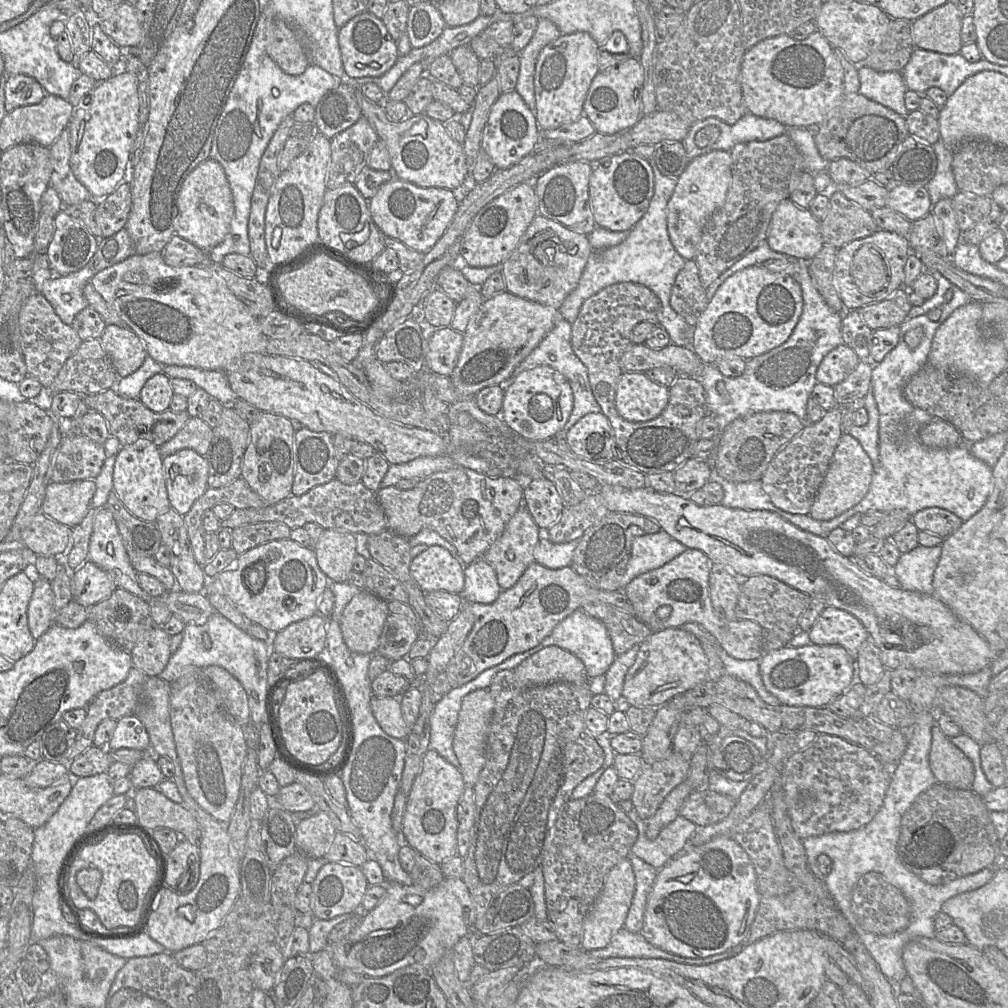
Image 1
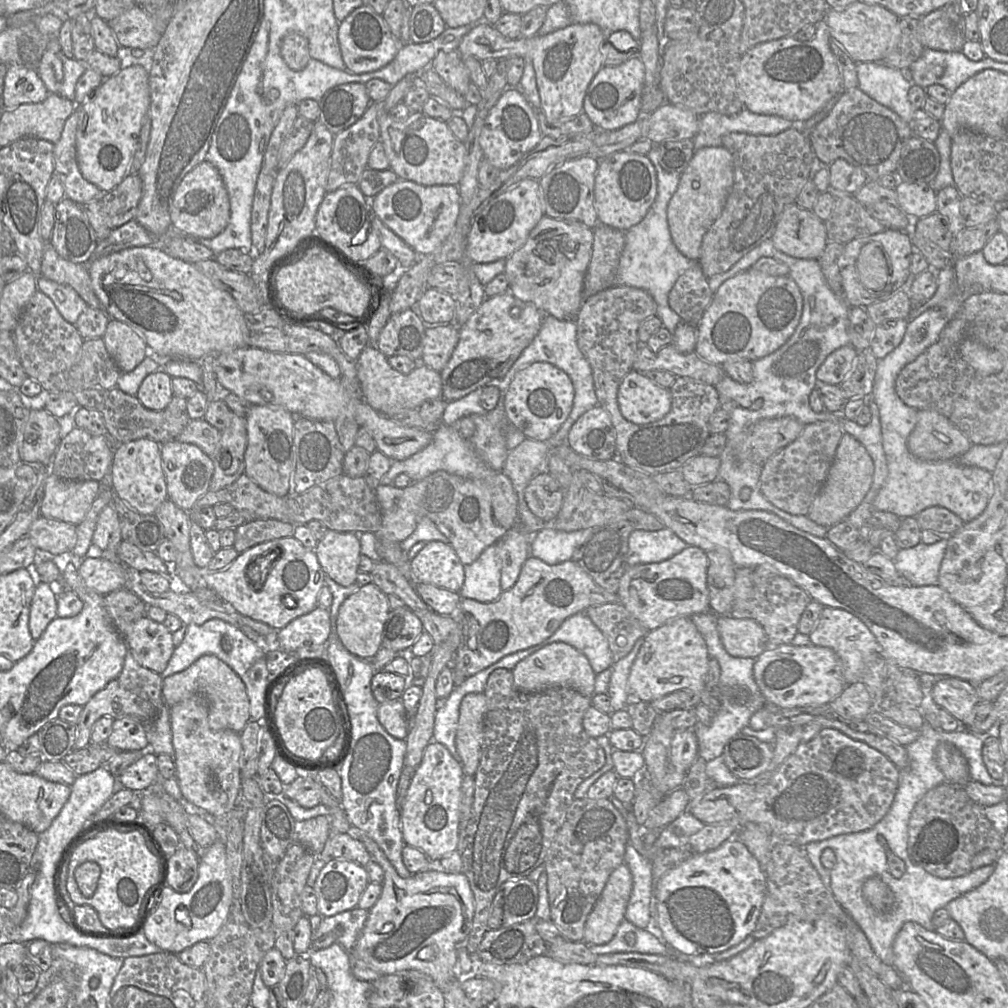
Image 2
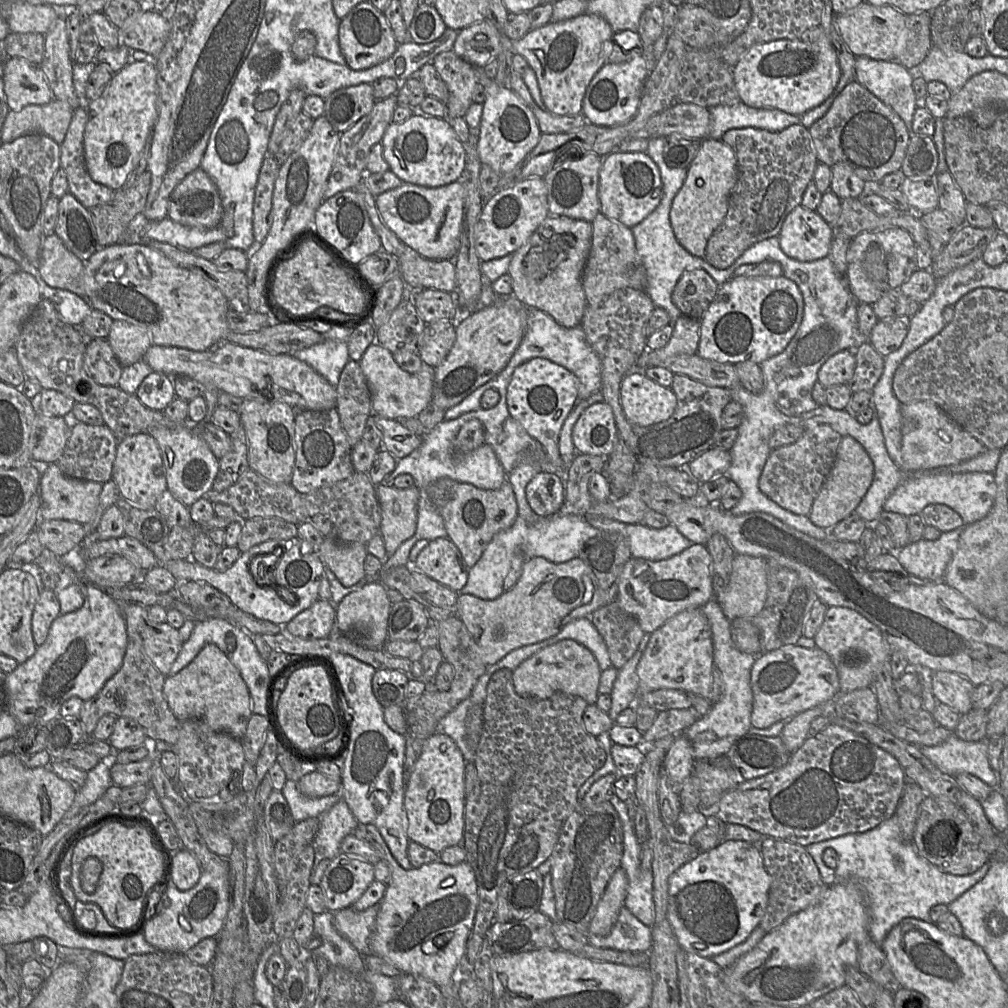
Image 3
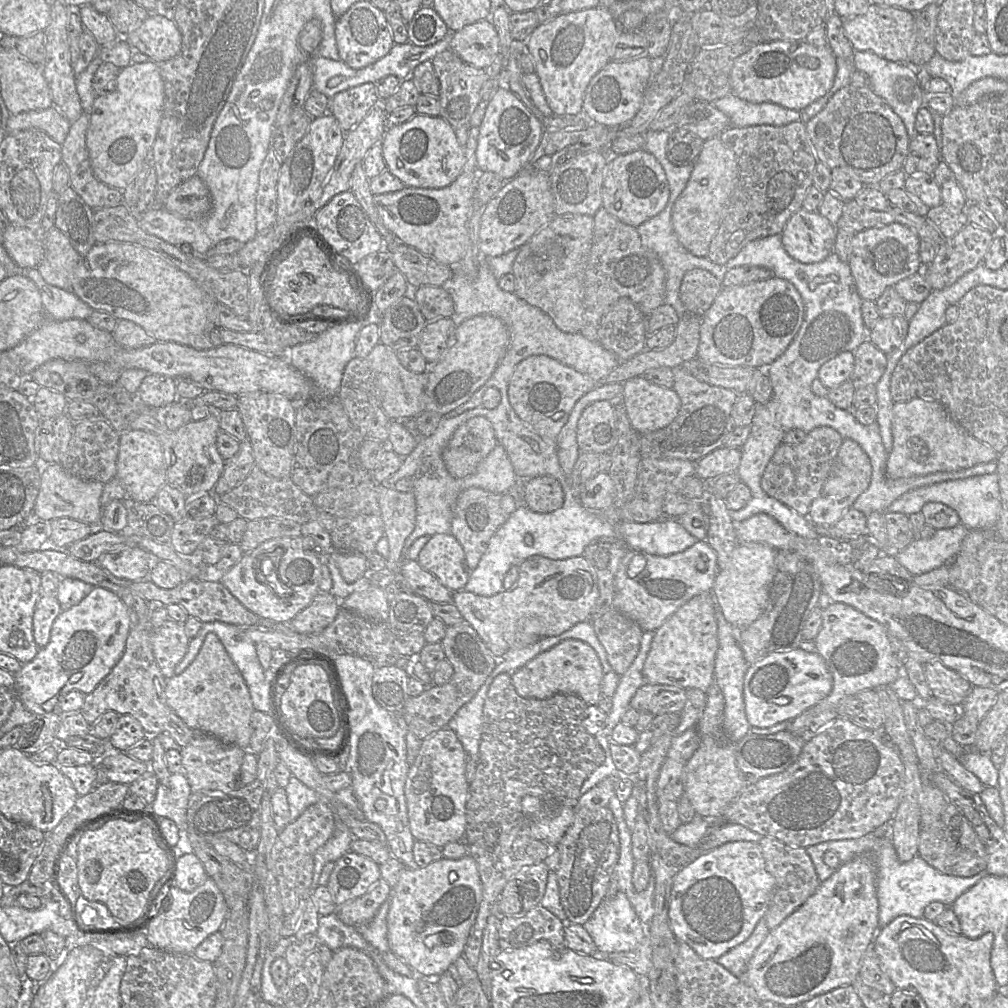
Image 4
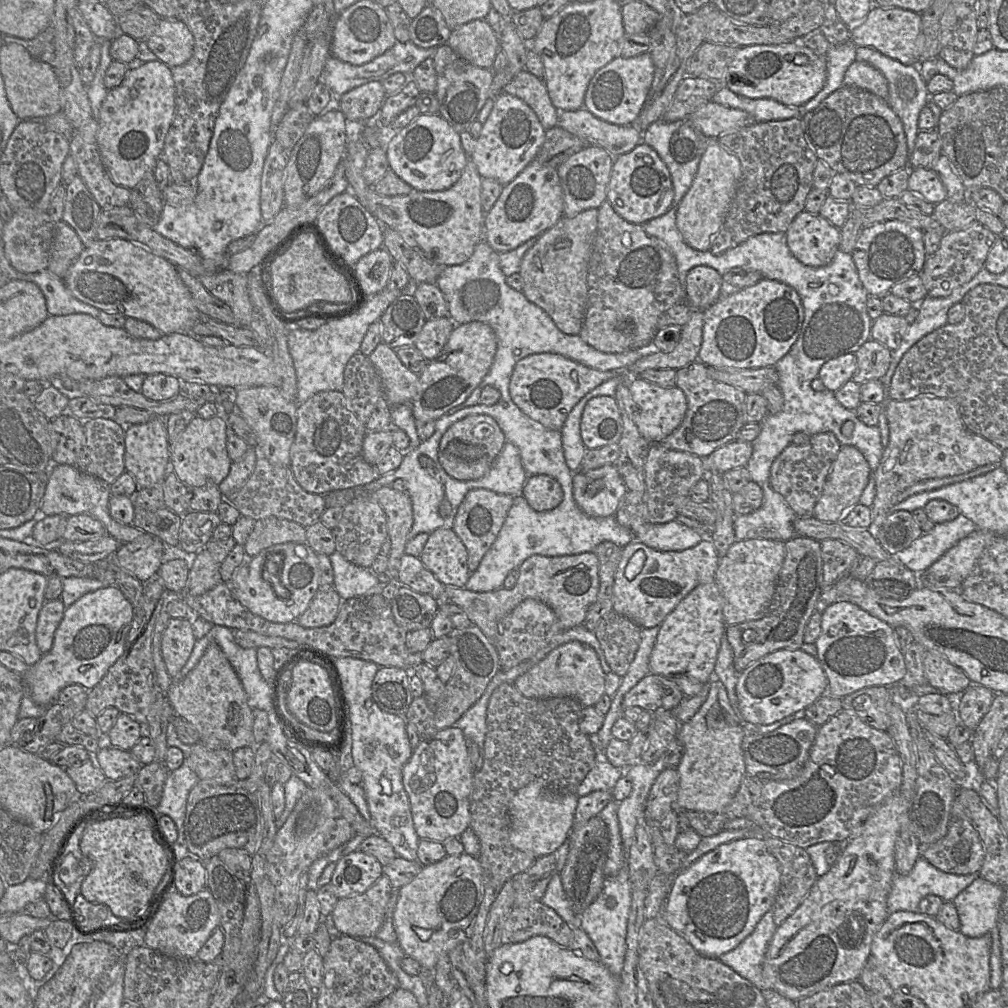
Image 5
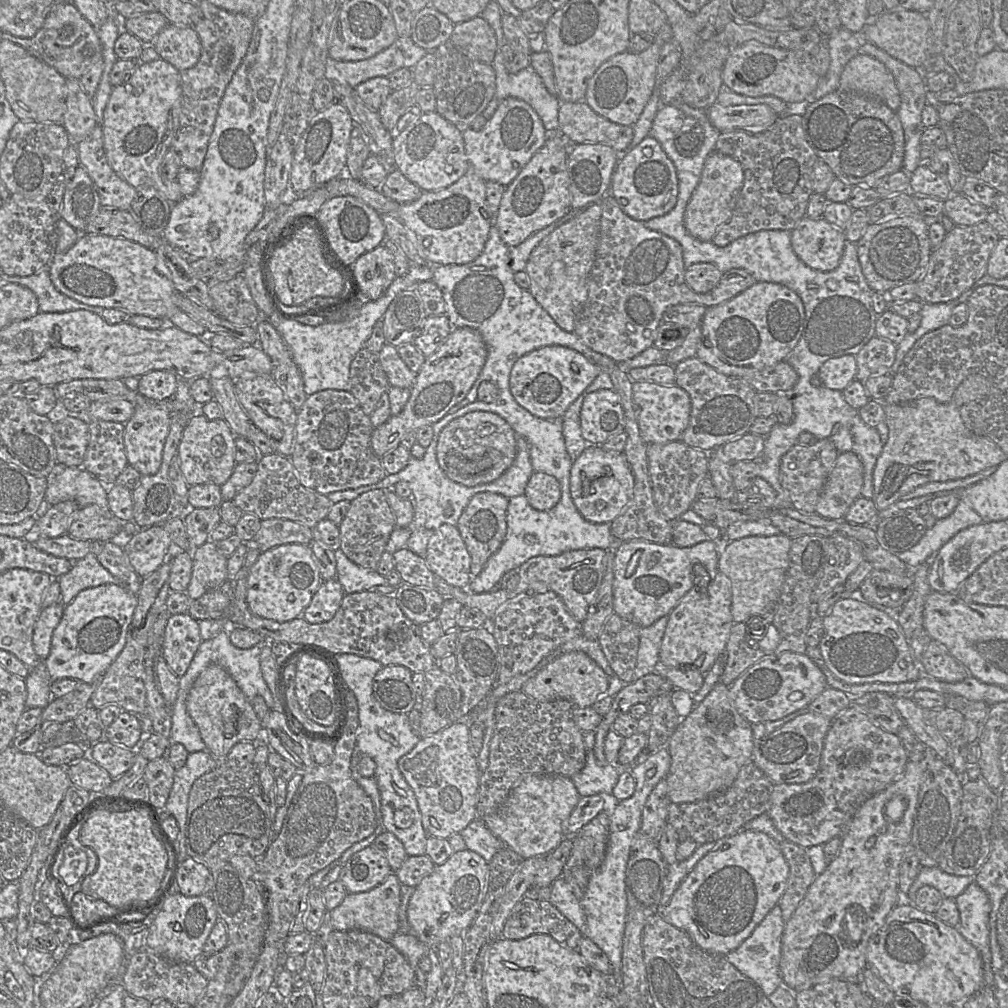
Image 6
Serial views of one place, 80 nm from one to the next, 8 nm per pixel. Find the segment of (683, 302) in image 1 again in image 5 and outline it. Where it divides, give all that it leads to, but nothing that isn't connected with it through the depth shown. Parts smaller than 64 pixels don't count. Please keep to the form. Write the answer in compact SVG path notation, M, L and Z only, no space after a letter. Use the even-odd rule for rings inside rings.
M708 266L692 268L685 278L685 302L704 311L720 298L722 276Z

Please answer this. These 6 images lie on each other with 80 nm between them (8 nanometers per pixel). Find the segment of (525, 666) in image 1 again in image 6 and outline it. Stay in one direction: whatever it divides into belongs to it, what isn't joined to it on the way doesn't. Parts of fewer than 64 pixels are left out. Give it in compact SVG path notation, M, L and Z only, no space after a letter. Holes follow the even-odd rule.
M571 651L547 664L523 685L521 691L538 701L565 699L578 708L585 708L591 707L595 701L605 695L608 686L609 677L593 659L582 651Z

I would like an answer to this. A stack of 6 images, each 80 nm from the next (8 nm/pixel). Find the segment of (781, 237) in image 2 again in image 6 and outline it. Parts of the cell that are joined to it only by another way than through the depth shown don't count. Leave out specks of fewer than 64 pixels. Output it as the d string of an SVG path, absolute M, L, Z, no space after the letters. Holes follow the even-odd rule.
M803 217L791 230L795 254L808 267L818 271L836 269L843 255L844 232L824 218Z

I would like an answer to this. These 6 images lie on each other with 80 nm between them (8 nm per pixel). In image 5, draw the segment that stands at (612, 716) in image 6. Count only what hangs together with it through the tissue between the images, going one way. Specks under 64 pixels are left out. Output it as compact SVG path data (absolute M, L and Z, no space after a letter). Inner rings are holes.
M648 674L632 687L623 698L623 710L633 706L654 712L658 708L675 709L684 694L673 680L656 674Z

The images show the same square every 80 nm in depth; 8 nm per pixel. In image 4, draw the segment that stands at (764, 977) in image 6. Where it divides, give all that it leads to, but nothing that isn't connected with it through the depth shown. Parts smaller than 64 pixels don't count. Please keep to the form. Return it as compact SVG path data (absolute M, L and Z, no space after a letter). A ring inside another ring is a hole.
M764 917L757 923L752 934L741 944L716 959L736 977L741 977L755 950L761 945L771 930L767 927Z

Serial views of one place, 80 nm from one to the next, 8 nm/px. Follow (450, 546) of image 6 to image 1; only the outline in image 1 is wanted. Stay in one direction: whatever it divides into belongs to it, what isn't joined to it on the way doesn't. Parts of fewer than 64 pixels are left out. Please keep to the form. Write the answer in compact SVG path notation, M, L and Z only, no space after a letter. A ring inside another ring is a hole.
M429 546L412 558L410 574L427 593L438 590L461 594L464 588L464 564L441 546Z

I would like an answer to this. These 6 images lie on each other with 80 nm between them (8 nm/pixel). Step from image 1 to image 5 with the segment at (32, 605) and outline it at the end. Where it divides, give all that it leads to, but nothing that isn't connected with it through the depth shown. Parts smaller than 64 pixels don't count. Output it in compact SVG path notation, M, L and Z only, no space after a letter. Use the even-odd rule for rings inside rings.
M60 598L45 601L40 609L36 625L36 644L42 654L52 648L54 633L63 618L65 609Z

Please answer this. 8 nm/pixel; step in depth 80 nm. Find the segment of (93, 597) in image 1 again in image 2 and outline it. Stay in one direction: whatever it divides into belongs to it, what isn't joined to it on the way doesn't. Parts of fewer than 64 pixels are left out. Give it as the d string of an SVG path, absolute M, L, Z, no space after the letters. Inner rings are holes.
M84 557L78 573L86 586L102 596L126 587L131 578L131 570L122 562L101 557Z

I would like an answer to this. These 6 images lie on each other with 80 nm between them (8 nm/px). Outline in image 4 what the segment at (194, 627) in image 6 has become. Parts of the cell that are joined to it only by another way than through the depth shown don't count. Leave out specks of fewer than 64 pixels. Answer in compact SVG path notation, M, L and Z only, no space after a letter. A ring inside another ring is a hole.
M167 619L159 628L152 629L150 643L154 658L163 676L174 676L174 669L185 656L190 639L184 623Z

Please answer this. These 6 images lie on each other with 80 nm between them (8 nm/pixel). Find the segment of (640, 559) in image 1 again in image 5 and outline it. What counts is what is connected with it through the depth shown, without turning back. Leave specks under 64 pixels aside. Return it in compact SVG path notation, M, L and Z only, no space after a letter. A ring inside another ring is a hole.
M673 520L667 523L646 523L638 528L634 540L659 551L681 551L696 546L701 535Z

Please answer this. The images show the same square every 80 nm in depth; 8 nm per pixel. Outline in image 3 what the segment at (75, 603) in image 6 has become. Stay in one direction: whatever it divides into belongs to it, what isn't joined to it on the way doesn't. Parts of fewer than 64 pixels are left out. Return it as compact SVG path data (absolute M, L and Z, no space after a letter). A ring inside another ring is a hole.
M64 565L59 576L65 583L79 586L84 603L78 610L56 617L44 643L37 646L31 657L6 674L5 709L21 726L46 726L59 716L62 703L69 698L78 697L86 701L94 697L121 668L125 655L128 635L118 602L105 589L78 575L69 565Z

